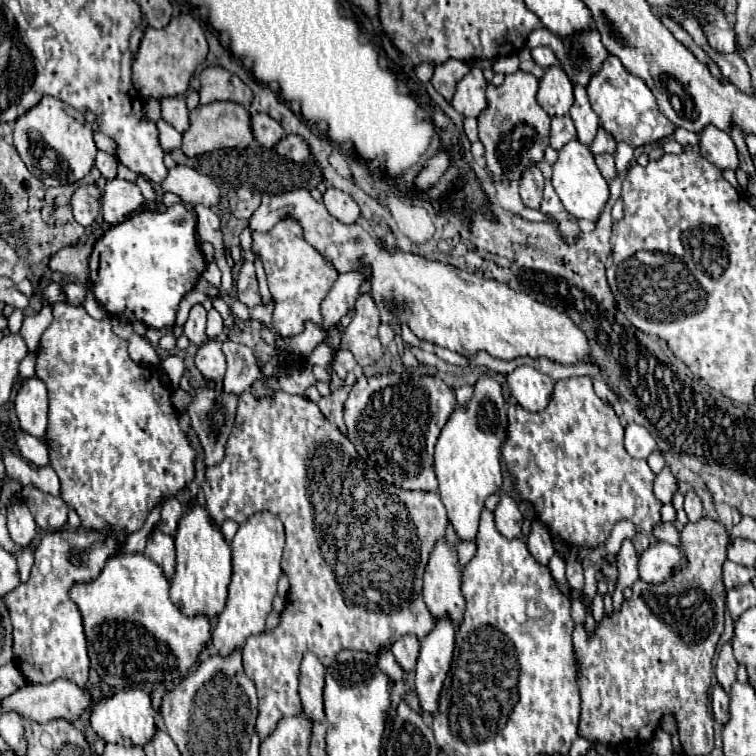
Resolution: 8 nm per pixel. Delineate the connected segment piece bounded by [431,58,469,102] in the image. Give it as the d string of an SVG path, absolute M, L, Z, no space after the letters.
M447 60L445 64L435 66L435 74L431 78L433 88L449 102L455 92L455 84L469 72L469 66L461 60Z

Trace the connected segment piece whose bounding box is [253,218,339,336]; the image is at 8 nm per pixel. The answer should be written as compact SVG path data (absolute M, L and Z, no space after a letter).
M283 218L283 222L277 222L275 228L267 234L253 232L253 252L259 254L263 262L269 290L275 302L273 328L281 336L295 336L305 330L307 322L321 326L321 302L329 294L339 272L303 238L301 226L291 218Z

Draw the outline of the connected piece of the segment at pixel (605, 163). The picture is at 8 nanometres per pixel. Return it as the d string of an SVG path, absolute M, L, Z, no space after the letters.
M599 154L599 156L595 156L595 160L597 160L597 166L599 166L599 170L601 170L601 174L603 174L603 178L607 182L617 176L615 162L613 162L613 156L611 154Z

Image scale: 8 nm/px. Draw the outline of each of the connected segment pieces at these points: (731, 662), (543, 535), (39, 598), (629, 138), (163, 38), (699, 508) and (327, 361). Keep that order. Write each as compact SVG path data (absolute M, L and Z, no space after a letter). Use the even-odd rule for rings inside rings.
M727 642L727 644L721 646L721 652L717 656L717 666L715 666L717 682L723 686L725 692L731 690L731 684L735 682L735 672L737 672L737 662L735 662L731 644Z
M533 520L533 524L531 524L531 534L527 538L527 548L533 554L533 558L543 566L547 566L549 560L553 558L553 554L555 554L549 530L537 520Z
M63 528L45 532L35 546L35 564L27 584L19 584L5 596L13 622L13 654L15 664L31 684L49 684L59 678L73 680L81 688L89 678L87 638L79 608L71 602L73 584L93 582L107 558L121 552L125 538L115 530L87 530Z
M609 54L599 70L599 74L595 74L587 86L587 94L589 94L589 102L591 108L595 110L595 114L601 120L601 126L617 140L617 142L627 142L629 146L637 148L637 146L645 146L645 144L655 144L663 138L673 136L675 126L661 114L657 100L653 96L653 92L647 88L647 84L629 74L623 64L619 62L619 58L615 58L613 54Z
M181 14L161 30L155 28L145 30L133 62L133 84L143 96L151 98L183 96L189 90L189 82L195 68L205 60L205 56L207 40L201 26L193 16Z
M693 490L685 494L685 512L691 522L699 522L703 518L703 502Z
M321 344L317 350L313 350L309 354L307 360L309 360L309 364L317 364L317 366L331 366L333 358L335 358L335 352L327 344Z

